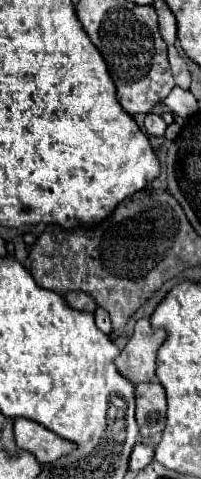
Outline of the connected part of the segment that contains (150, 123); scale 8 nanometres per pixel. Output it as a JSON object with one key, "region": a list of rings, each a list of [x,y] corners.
{"region":[[[147,114],[147,118],[145,118],[145,130],[147,130],[147,134],[163,136],[163,134],[165,134],[165,128],[167,128],[167,124],[163,122],[161,116],[157,116],[157,114]]]}

